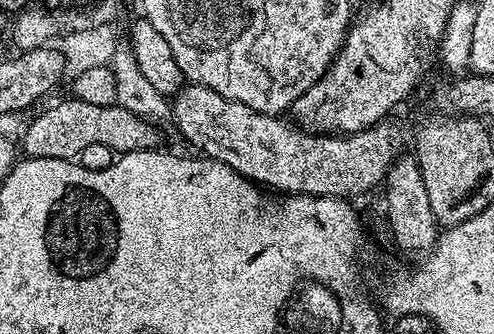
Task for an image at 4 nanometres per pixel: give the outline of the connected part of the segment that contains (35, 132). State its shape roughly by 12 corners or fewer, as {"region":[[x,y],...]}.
{"region":[[78,99],[26,124],[25,157],[68,161],[160,146],[162,130],[122,105]]}

